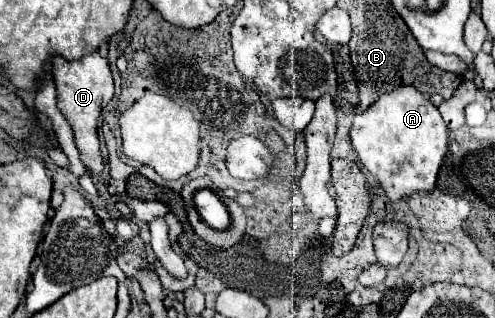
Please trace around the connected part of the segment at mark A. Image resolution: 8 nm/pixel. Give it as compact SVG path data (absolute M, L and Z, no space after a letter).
M400 85L392 91L380 95L370 107L354 118L354 125L350 129L350 141L358 153L360 163L380 181L390 201L398 201L402 197L414 193L426 193L434 189L438 169L442 159L448 151L448 127L430 99L426 99L414 85Z

